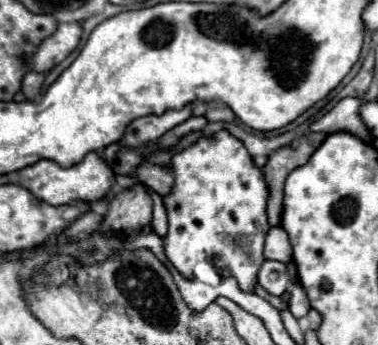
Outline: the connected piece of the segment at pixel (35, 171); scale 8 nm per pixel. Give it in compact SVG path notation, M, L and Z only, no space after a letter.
M89 153L89 155L85 155L85 159L81 163L75 163L71 167L59 167L53 161L39 159L37 163L19 171L19 183L25 189L29 189L33 195L37 195L37 199L41 199L49 205L67 205L75 199L79 199L79 201L103 199L111 191L115 177L113 177L113 171L109 171L109 167L105 167L105 161L101 159L99 153Z

